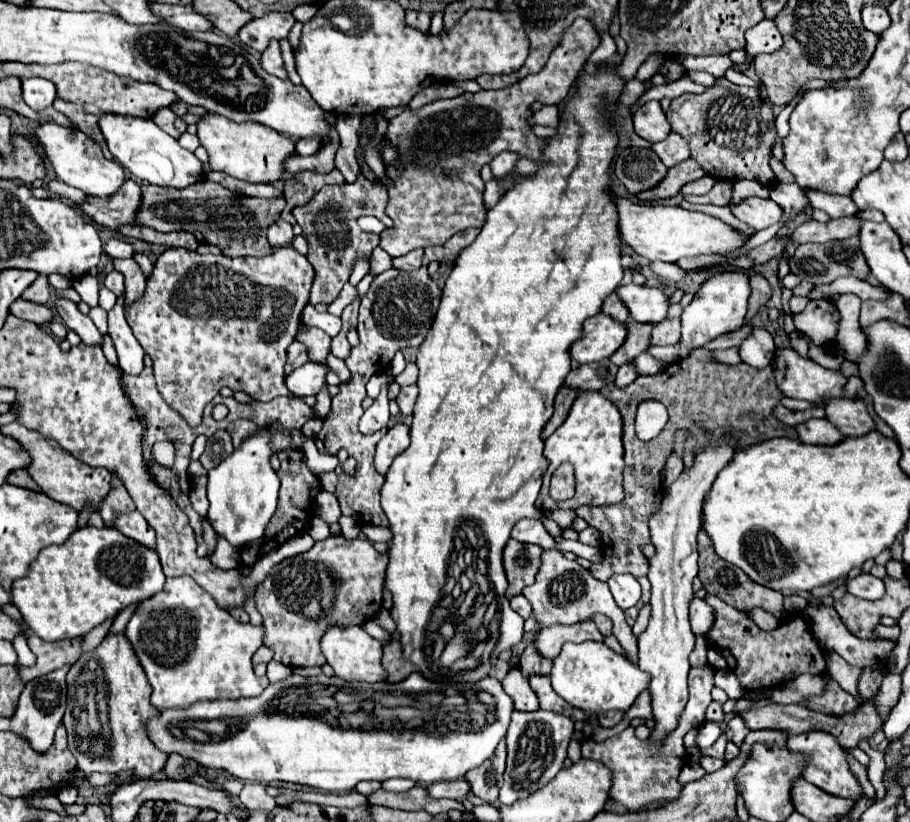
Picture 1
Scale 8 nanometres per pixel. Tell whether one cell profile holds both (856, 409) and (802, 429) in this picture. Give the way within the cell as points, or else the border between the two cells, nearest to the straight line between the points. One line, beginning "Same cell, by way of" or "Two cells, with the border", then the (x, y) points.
Two cells, with the border (825, 417), (826, 420), (828, 420), (830, 424), (833, 424), (837, 429), (839, 429), (839, 431), (843, 433), (845, 437)

